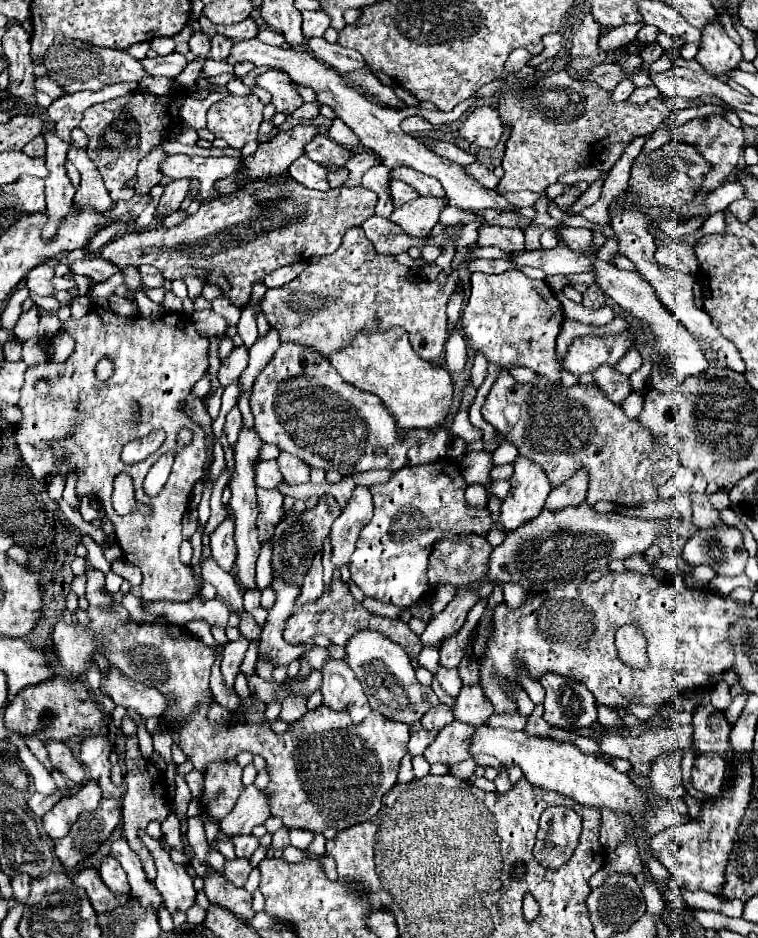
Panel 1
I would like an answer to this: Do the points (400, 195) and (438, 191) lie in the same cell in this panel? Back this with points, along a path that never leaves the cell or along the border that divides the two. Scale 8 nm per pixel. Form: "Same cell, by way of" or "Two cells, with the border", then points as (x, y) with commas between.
Two cells, with the border (393, 179), (402, 180), (402, 182), (410, 184), (410, 186), (413, 186), (420, 193), (420, 196)

